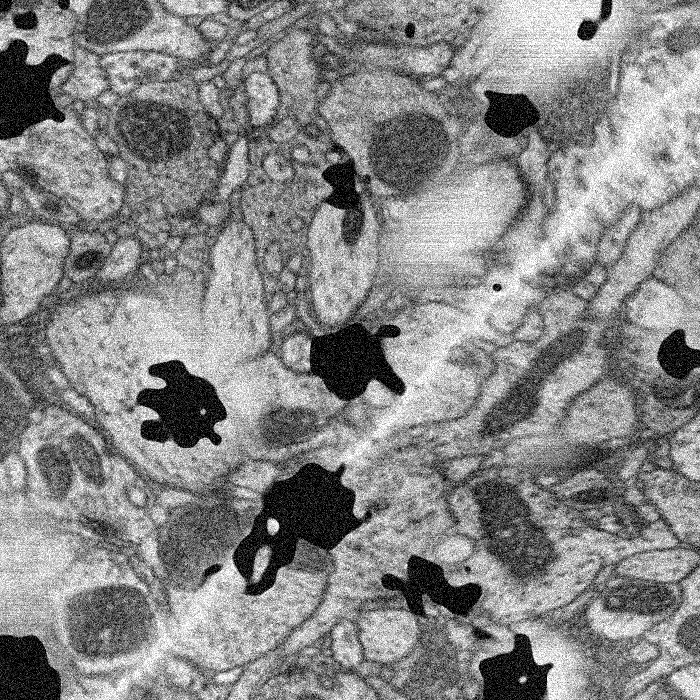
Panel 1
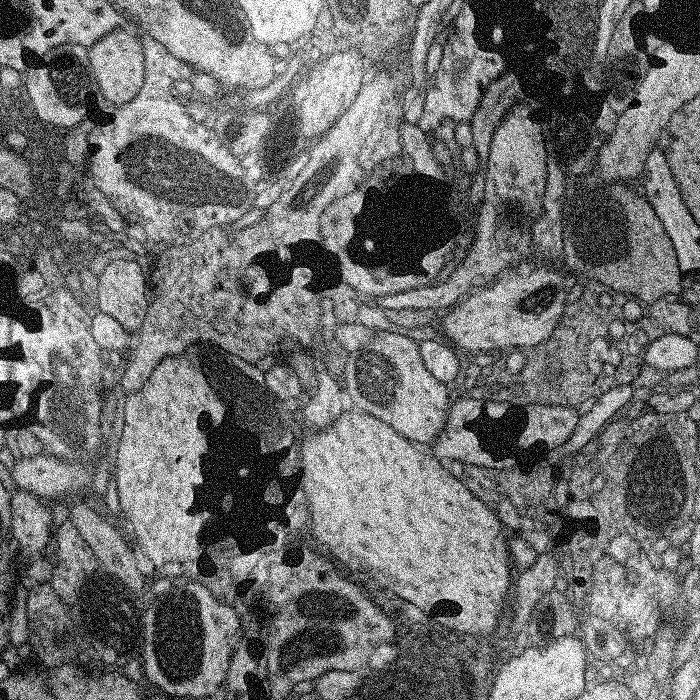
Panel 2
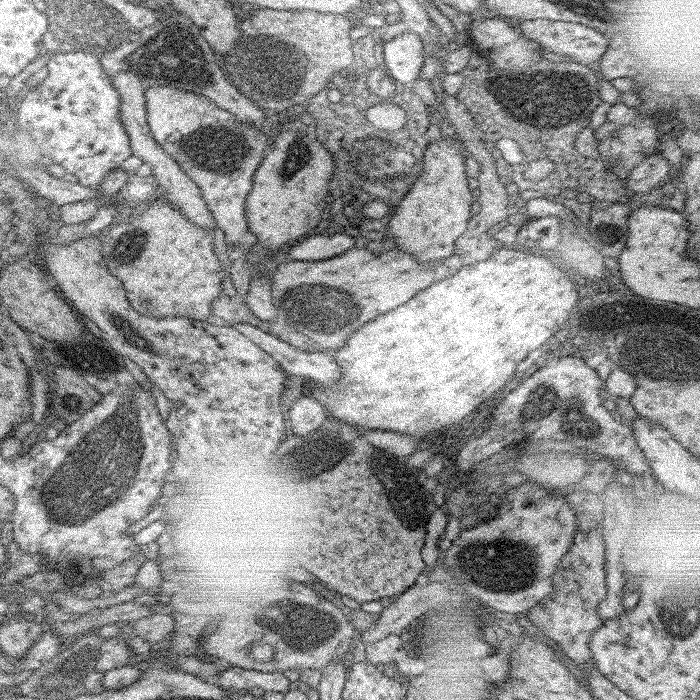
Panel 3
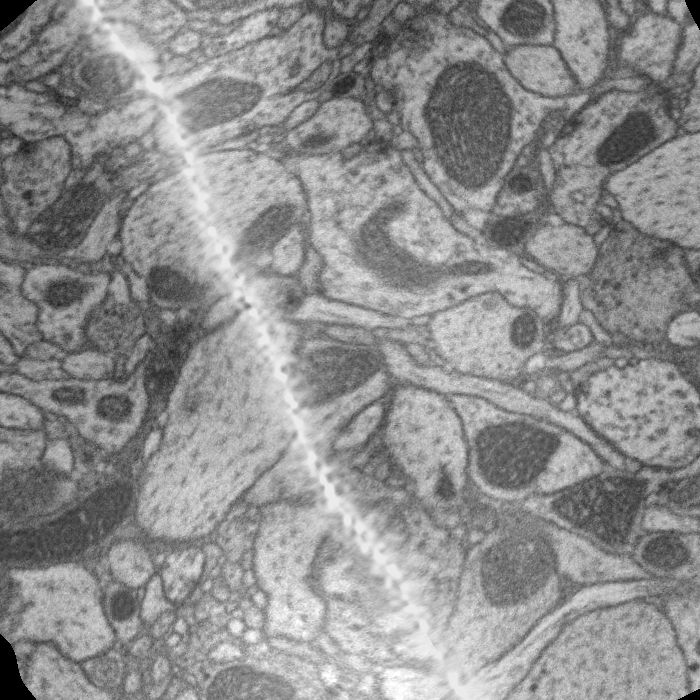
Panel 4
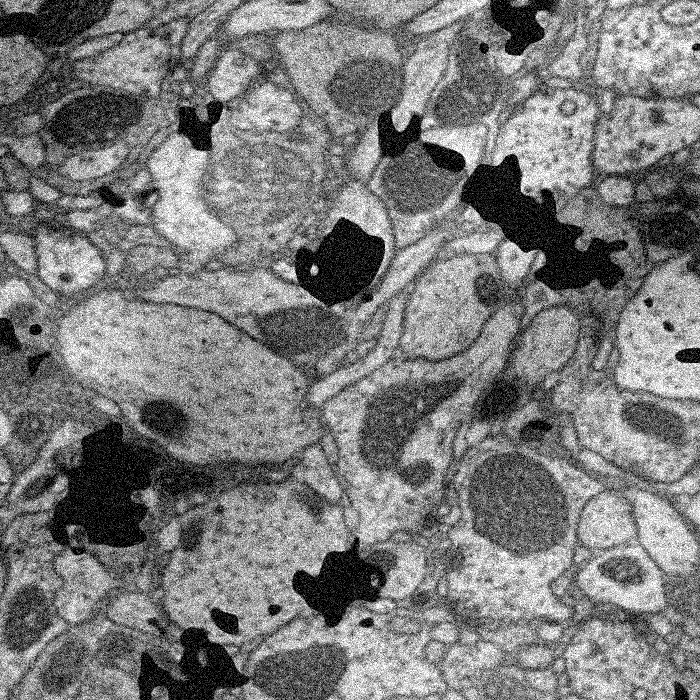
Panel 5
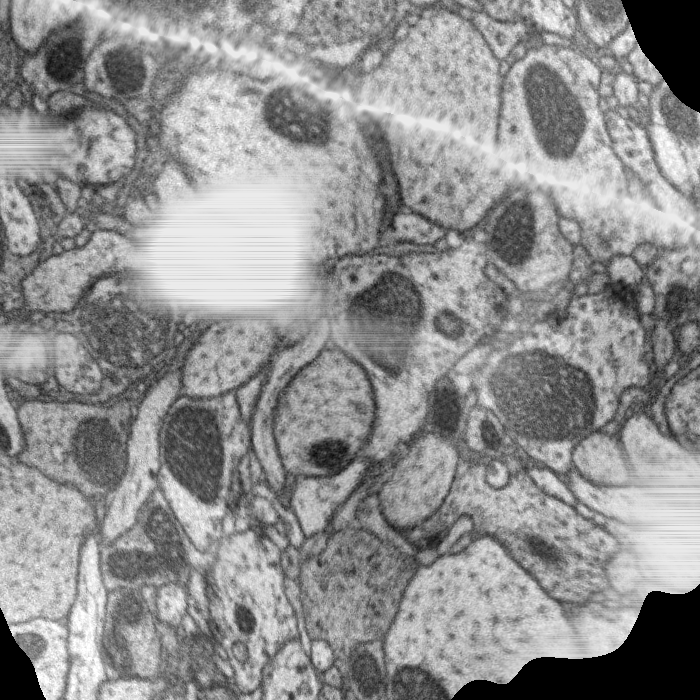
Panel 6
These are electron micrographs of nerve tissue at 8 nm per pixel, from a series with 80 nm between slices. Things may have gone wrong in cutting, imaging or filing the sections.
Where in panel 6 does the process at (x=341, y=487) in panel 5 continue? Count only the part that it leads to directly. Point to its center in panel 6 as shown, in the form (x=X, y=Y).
(x=415, y=230)

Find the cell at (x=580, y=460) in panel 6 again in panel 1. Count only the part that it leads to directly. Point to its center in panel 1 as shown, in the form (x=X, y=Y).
(x=667, y=566)

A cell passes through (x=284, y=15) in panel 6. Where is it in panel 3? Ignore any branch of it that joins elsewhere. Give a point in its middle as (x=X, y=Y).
(x=563, y=471)

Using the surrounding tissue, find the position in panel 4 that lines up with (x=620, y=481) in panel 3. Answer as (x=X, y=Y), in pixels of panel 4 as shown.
(x=21, y=371)

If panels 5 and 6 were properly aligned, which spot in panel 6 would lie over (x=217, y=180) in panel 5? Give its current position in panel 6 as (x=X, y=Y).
(x=101, y=297)

